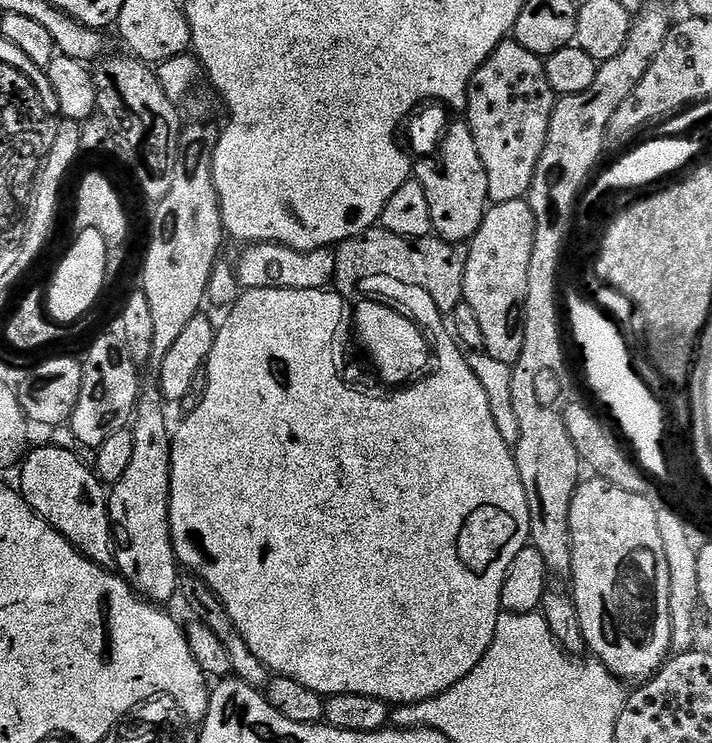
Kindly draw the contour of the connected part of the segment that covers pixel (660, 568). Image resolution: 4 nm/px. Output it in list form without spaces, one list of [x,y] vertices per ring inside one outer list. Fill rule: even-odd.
[[[585,479],[576,489],[570,506],[570,591],[578,606],[587,651],[621,681],[644,682],[660,671],[672,652],[670,566],[666,562],[666,550],[662,550],[662,534],[658,534],[660,514],[647,495],[622,490],[621,486],[603,479],[591,479]]]

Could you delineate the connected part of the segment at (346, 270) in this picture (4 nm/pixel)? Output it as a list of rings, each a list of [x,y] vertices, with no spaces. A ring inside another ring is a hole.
[[[433,234],[418,238],[416,248],[420,248],[420,256],[336,256],[335,291],[348,298],[348,288],[352,288],[360,276],[372,276],[372,272],[388,272],[391,276],[400,276],[400,280],[408,280],[408,284],[422,286],[422,290],[434,298],[434,306],[438,306],[440,313],[451,314],[464,298],[467,247],[464,244],[450,244]],[[424,244],[428,244],[428,252],[424,252]]]

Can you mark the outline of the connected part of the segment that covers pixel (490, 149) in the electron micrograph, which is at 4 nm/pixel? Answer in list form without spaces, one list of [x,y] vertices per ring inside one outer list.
[[[515,38],[503,40],[474,74],[468,88],[466,123],[474,134],[478,158],[482,158],[482,166],[486,170],[488,199],[492,204],[514,202],[527,197],[530,182],[534,182],[534,170],[538,170],[538,158],[542,158],[542,150],[546,150],[546,134],[550,134],[550,118],[557,99],[546,78],[544,60],[526,50],[526,46],[522,46]]]

